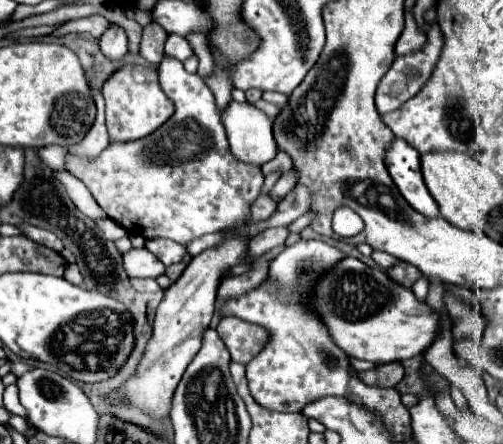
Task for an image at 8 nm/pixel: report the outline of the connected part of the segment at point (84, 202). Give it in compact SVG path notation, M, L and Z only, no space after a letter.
M57 169L57 171L55 171L55 177L59 179L59 183L63 183L69 199L75 203L75 207L77 207L81 213L85 213L87 217L93 217L93 219L107 217L107 215L103 213L103 209L95 203L95 199L93 199L93 195L89 193L89 189L87 189L79 179L75 179L75 177L73 177L71 173L67 173L65 169Z

